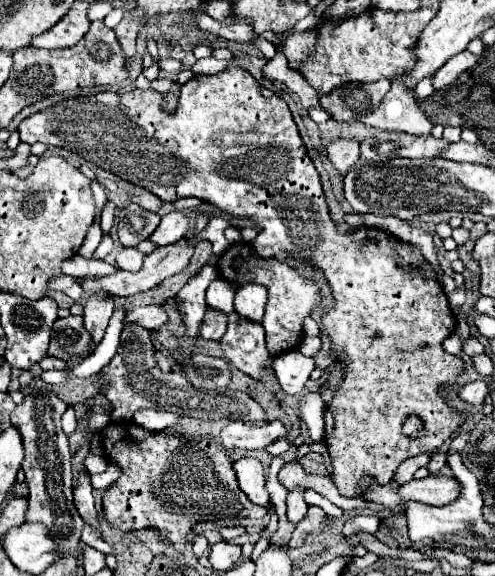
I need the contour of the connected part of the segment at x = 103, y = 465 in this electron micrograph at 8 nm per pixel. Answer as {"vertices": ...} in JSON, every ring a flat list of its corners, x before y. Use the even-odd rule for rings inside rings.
{"vertices":[[88,453,84,459,84,465,86,465,88,473,104,473,108,469,108,461,96,453]]}

